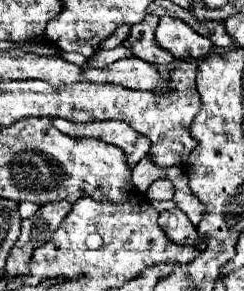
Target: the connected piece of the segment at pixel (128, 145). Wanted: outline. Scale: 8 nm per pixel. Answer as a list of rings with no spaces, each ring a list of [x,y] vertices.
[[[53,119],[53,123],[61,133],[69,137],[75,137],[75,139],[91,137],[91,139],[99,139],[123,149],[129,167],[135,167],[147,155],[147,147],[151,147],[147,139],[143,139],[137,131],[127,127],[127,123],[119,123],[119,121],[81,125],[81,123],[67,123],[63,119]]]

